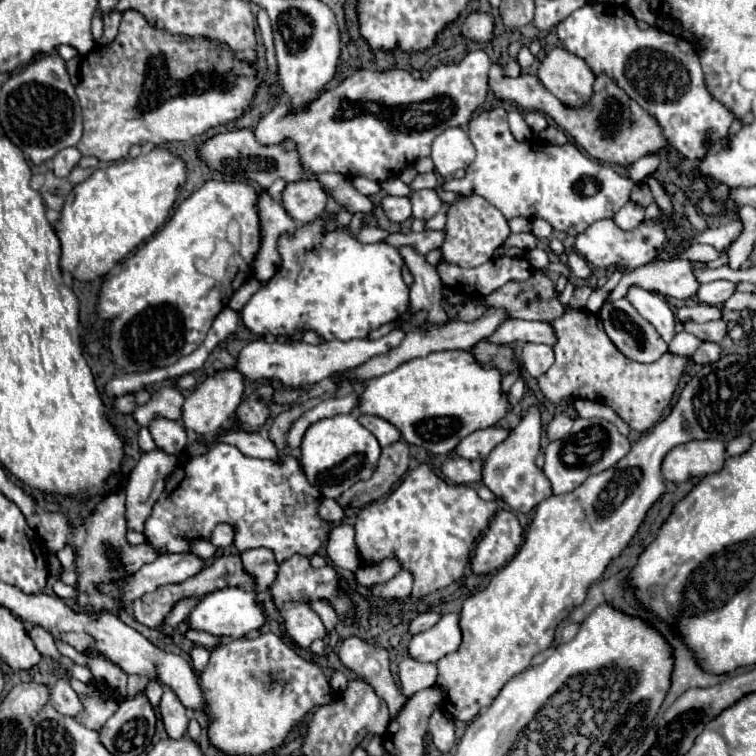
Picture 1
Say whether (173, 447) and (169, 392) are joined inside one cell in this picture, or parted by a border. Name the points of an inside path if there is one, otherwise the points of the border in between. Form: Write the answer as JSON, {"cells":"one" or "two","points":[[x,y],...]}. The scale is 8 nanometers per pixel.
{"cells":"two","points":[[148,427],[151,423],[151,420],[153,420],[155,416],[164,416],[165,418],[170,418],[171,420],[181,420]]}

